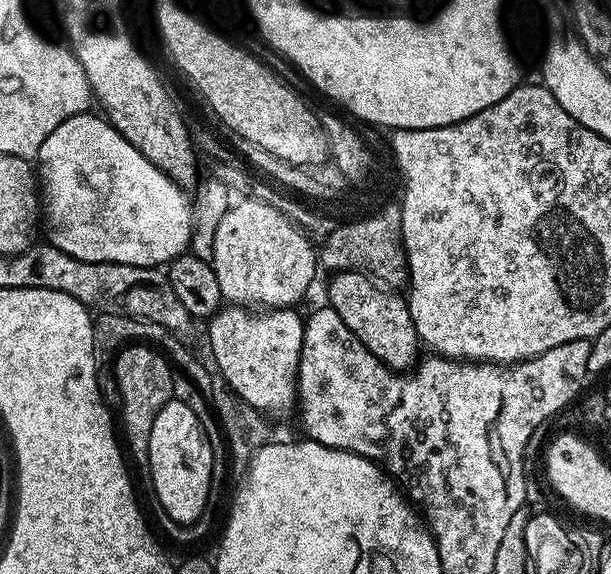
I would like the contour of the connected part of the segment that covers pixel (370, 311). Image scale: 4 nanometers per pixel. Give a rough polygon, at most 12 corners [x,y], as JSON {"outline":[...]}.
{"outline":[[357,269],[337,271],[327,303],[392,371],[420,339],[407,301]]}

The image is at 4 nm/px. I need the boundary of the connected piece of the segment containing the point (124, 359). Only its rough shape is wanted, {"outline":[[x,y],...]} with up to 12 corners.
{"outline":[[133,342],[115,360],[122,436],[148,458],[150,426],[173,399],[174,368]]}

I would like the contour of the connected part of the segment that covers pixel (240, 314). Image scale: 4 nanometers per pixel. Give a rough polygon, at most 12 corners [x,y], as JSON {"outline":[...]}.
{"outline":[[224,306],[215,371],[257,413],[293,415],[305,317]]}

